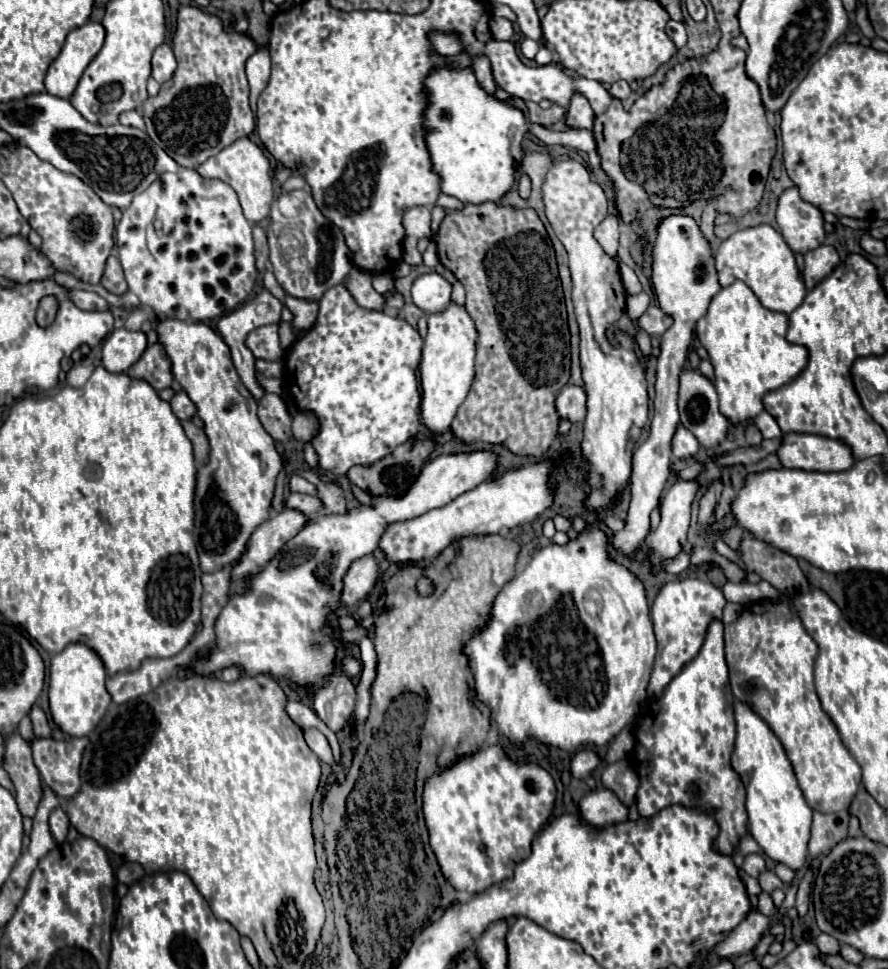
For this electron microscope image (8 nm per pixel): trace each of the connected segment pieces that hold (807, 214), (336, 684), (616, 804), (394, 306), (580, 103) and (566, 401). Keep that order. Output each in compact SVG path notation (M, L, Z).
M788 188L778 200L776 212L778 228L784 242L794 254L806 254L824 242L824 218L822 212L810 202L802 200L796 188Z
M332 674L330 684L314 696L314 712L334 732L340 732L352 718L356 702L356 686L346 674Z
M598 788L580 800L578 814L580 818L584 818L584 822L588 822L588 826L596 826L596 830L602 830L604 826L626 822L628 808L616 798L614 792Z
M388 292L388 294L384 294L384 296L386 296L386 308L384 308L384 312L388 312L391 316L397 316L399 310L404 305L403 297L397 295L396 292Z
M576 94L572 98L572 104L570 104L568 114L566 114L566 126L592 130L592 122L594 122L594 110L590 108L588 100L582 94Z
M564 386L556 398L556 408L562 418L570 422L580 422L586 416L586 392L580 386Z

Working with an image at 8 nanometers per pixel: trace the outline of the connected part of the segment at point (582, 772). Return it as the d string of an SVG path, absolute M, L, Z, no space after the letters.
M580 750L574 754L572 762L570 762L570 772L574 778L584 780L590 776L590 772L600 764L600 758L594 750Z

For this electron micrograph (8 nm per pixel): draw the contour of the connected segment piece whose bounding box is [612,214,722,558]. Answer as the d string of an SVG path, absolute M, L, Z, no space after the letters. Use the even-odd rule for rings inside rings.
M670 214L658 222L658 236L652 246L652 288L658 300L660 310L672 318L672 326L660 336L660 356L656 366L656 398L654 398L654 418L650 436L634 450L632 460L632 502L626 518L626 528L614 532L612 546L634 558L650 528L650 512L656 508L666 480L670 476L670 460L672 460L672 436L680 422L678 418L678 376L686 366L686 352L694 334L696 322L706 314L710 300L720 292L718 274L714 268L714 256L706 236L702 234L698 222L686 214Z

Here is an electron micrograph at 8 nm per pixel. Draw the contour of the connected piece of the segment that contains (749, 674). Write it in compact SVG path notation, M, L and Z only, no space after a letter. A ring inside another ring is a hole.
M786 602L750 604L740 612L736 622L724 626L724 652L730 670L730 688L734 700L750 704L774 730L786 750L808 806L824 814L846 810L860 788L860 766L842 744L836 726L818 702L814 690L814 658L818 654L818 646L804 630L800 618L792 614Z

